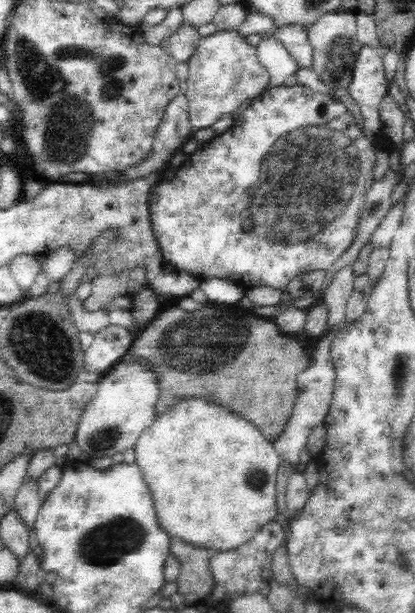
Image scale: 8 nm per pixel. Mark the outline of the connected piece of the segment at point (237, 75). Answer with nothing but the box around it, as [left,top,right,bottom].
[184,30,270,131]

